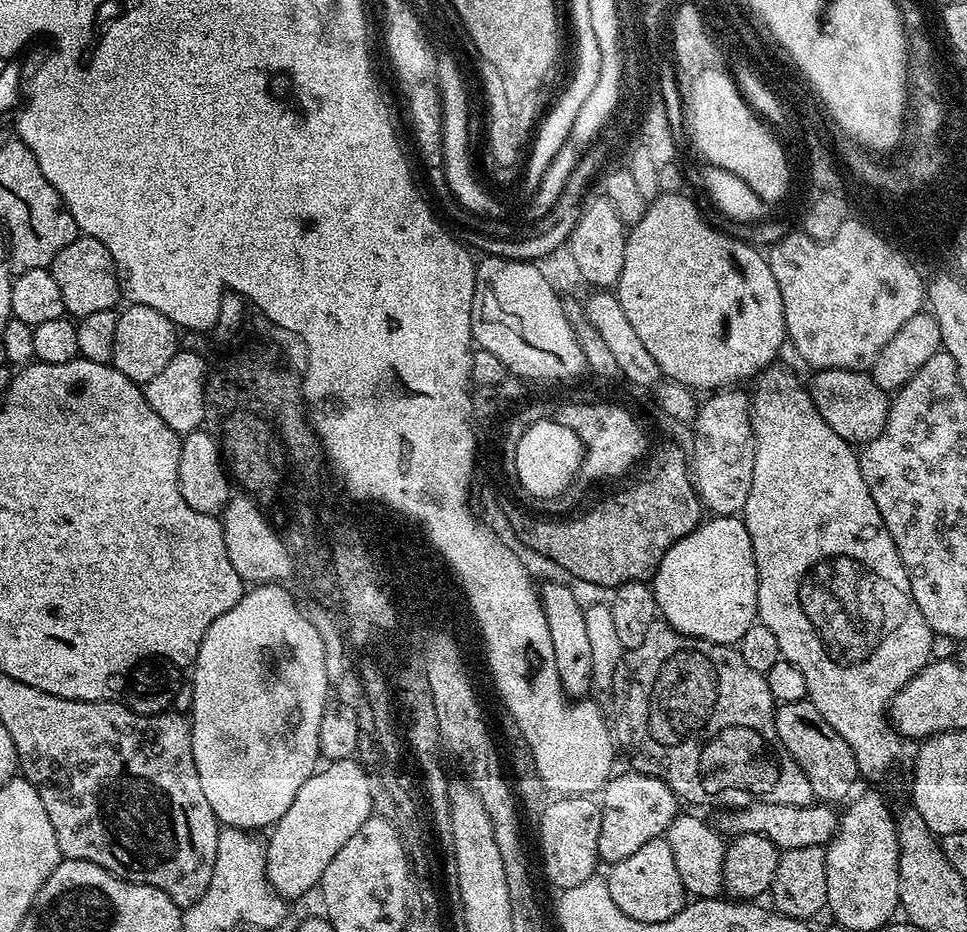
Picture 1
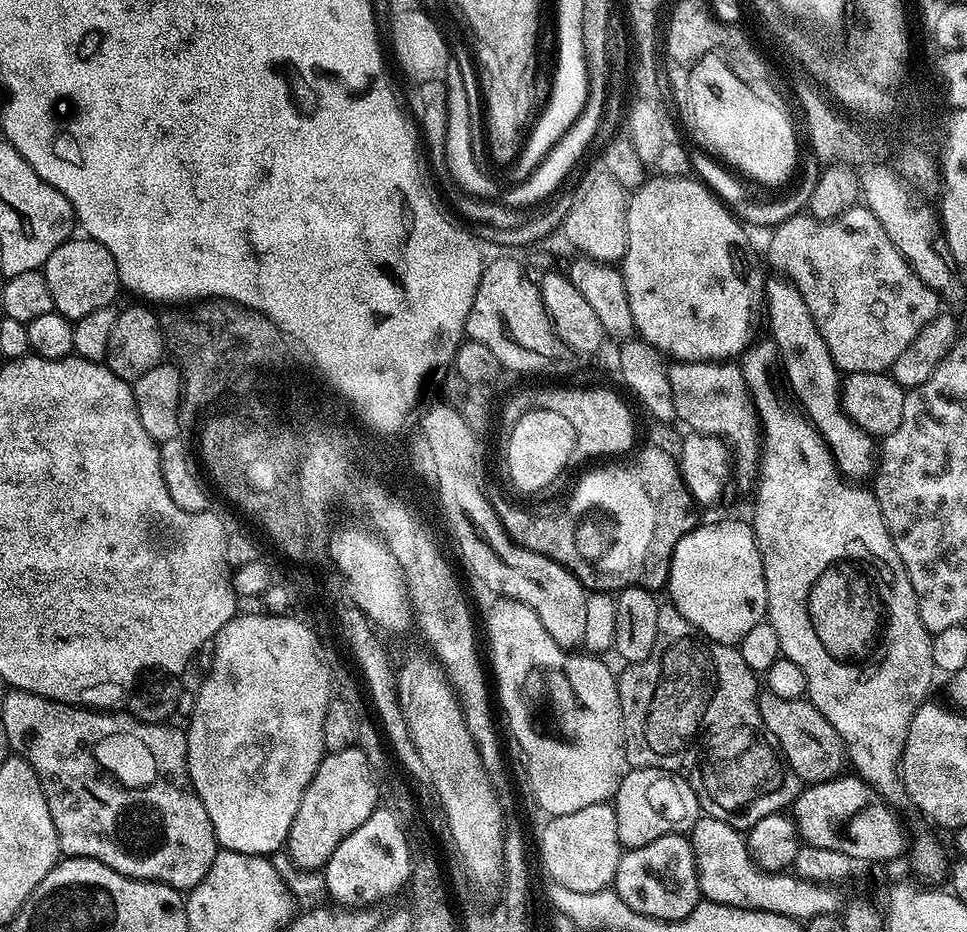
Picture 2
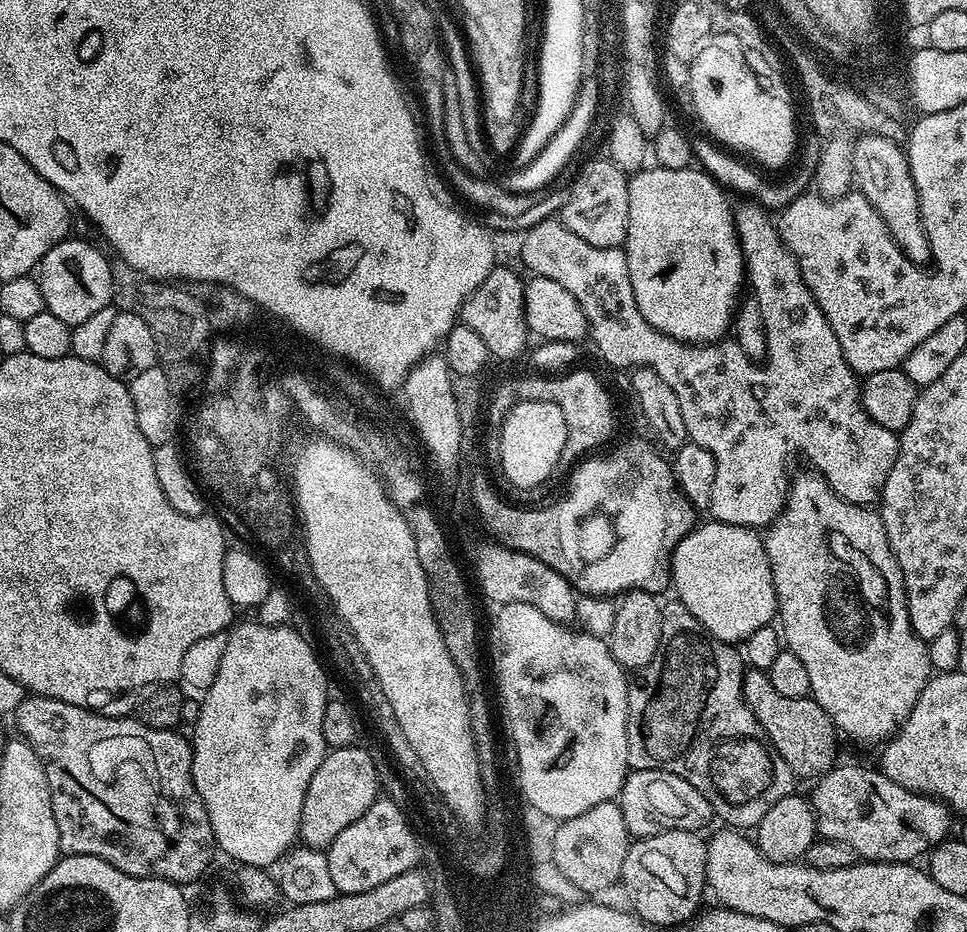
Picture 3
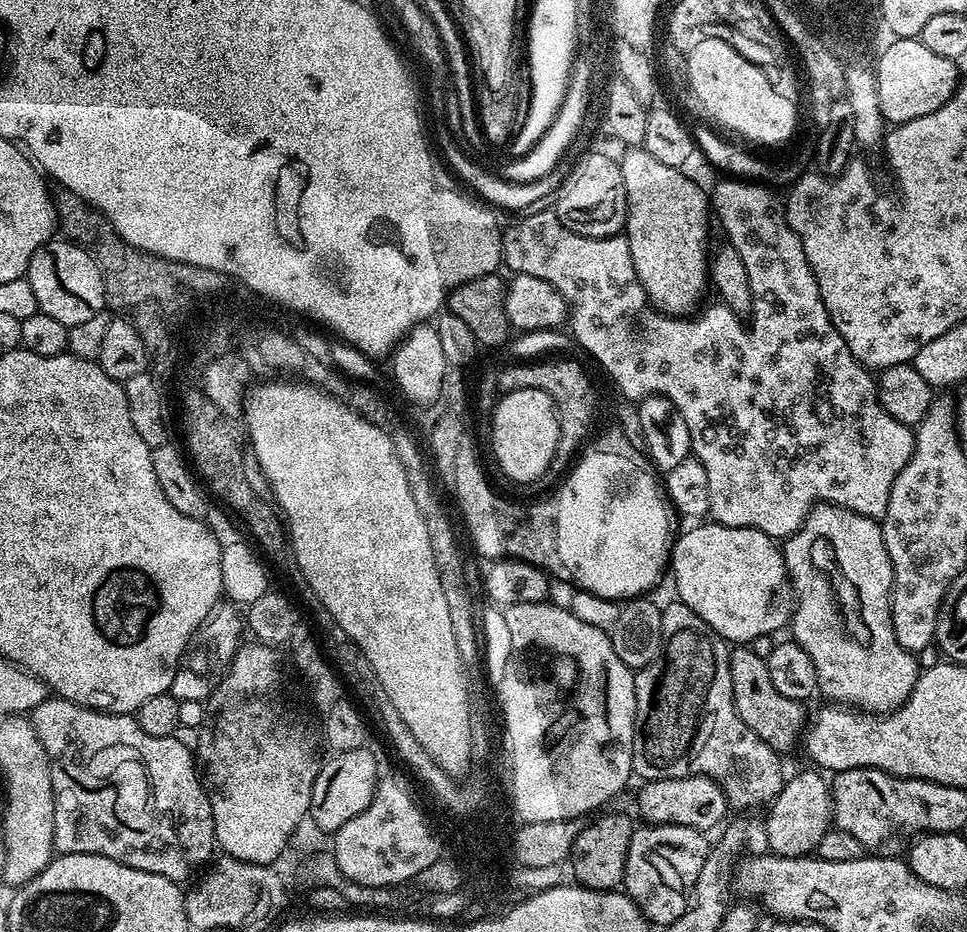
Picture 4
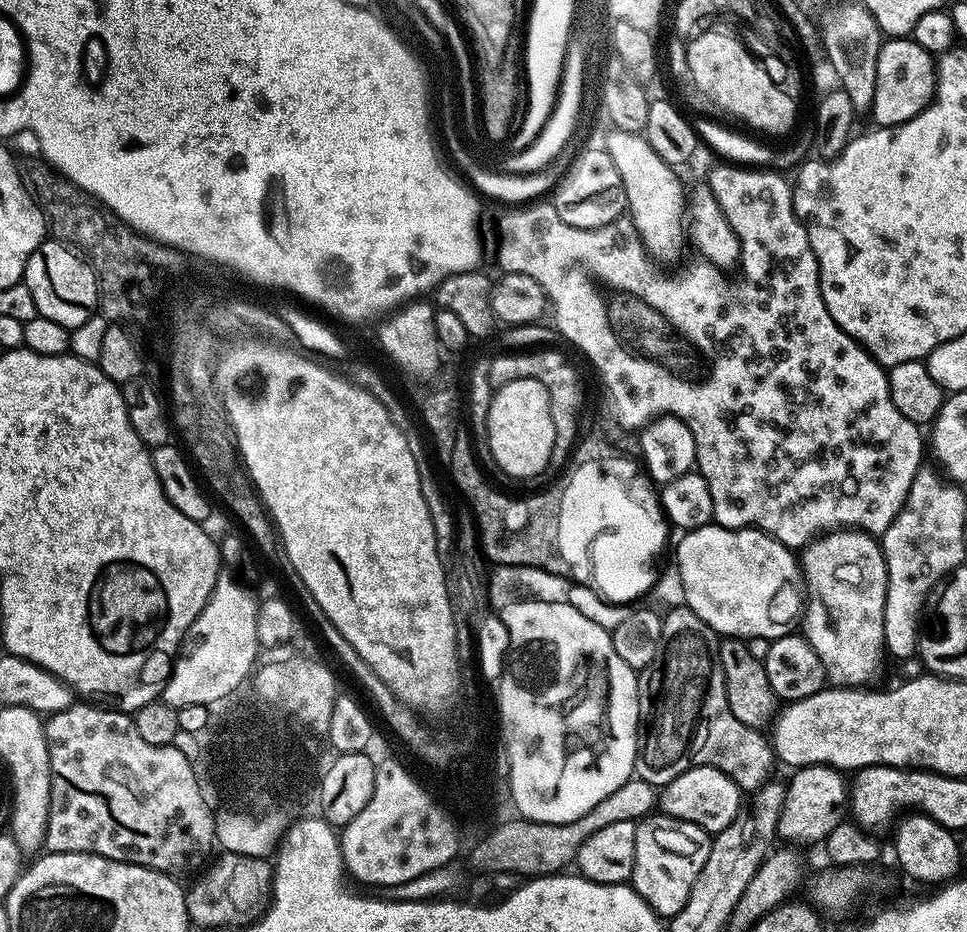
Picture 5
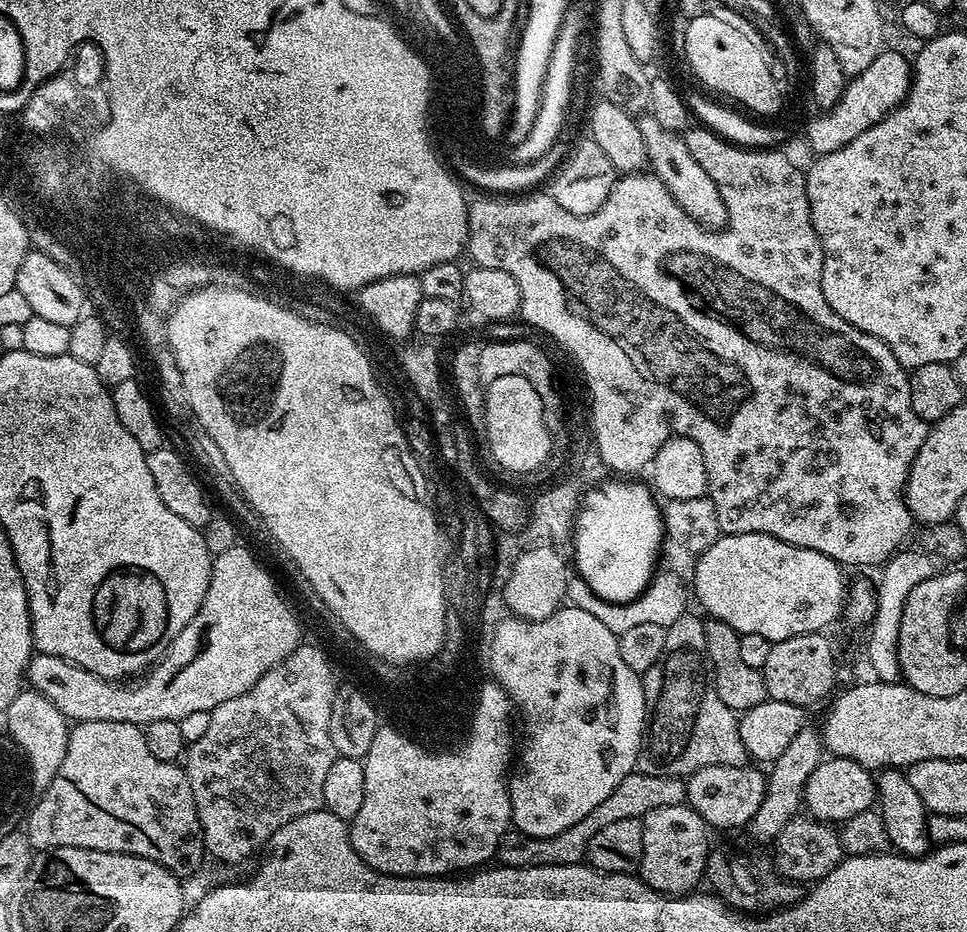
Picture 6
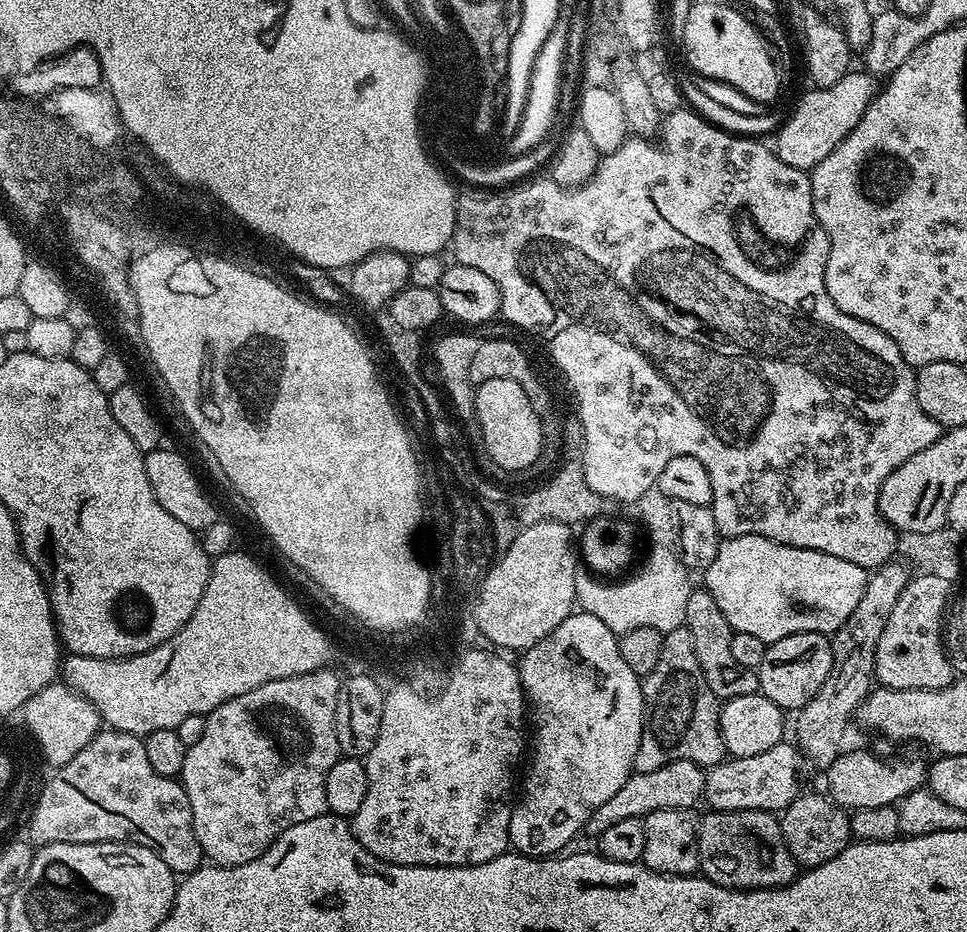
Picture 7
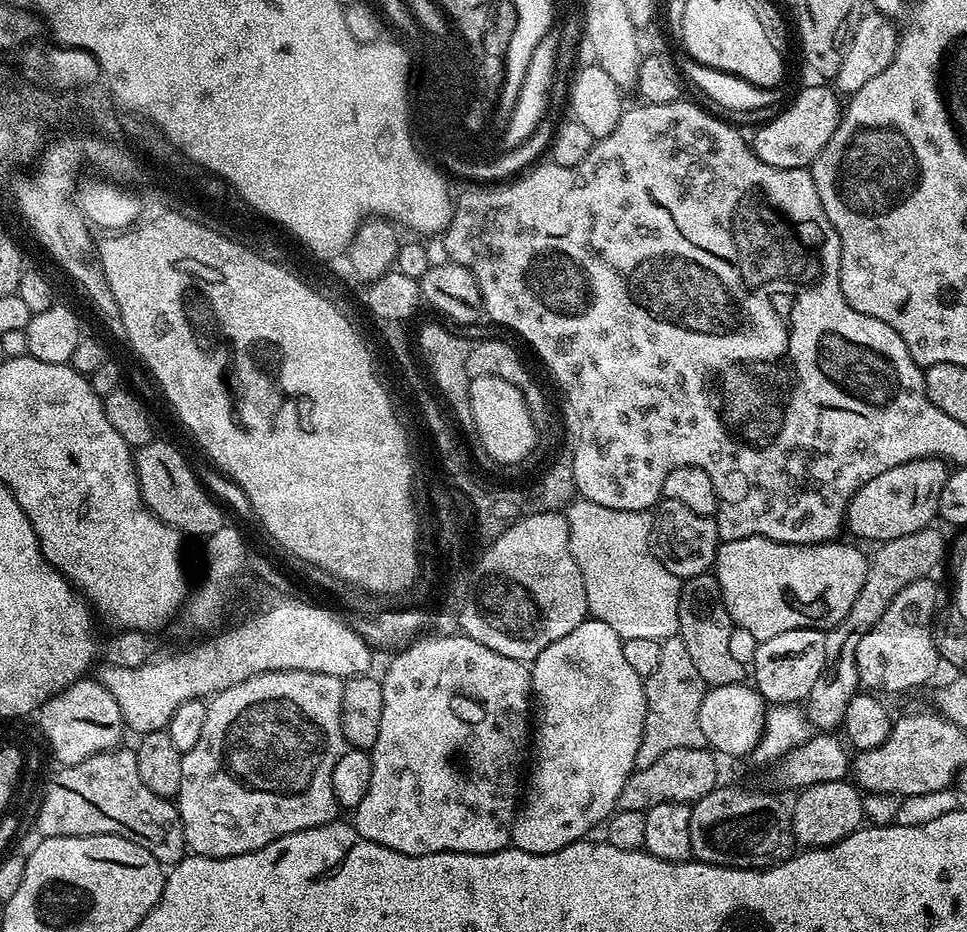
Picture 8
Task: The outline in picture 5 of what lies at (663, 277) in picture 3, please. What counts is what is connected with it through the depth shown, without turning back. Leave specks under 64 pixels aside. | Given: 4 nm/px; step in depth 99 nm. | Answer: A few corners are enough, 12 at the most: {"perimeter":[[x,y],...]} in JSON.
{"perimeter":[[612,128],[627,211],[648,251],[686,242],[686,188],[647,136]]}

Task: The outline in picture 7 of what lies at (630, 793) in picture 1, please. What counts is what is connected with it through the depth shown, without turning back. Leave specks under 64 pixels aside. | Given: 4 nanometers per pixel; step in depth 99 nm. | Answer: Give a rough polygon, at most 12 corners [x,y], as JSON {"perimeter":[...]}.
{"perimeter":[[781,742],[704,774],[713,812],[773,814],[801,795],[800,749]]}

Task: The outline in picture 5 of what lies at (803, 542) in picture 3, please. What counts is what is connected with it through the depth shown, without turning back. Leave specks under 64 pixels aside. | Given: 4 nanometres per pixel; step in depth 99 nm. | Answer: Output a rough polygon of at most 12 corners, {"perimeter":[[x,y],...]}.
{"perimeter":[[875,535],[803,549],[803,636],[833,685],[886,652],[888,571]]}

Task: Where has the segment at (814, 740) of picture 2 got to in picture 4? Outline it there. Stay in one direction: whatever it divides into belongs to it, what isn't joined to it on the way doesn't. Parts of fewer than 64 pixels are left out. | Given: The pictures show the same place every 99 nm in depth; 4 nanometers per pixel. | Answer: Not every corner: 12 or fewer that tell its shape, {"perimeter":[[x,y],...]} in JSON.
{"perimeter":[[729,651],[738,718],[785,754],[806,728],[805,705],[778,694],[766,660]]}

